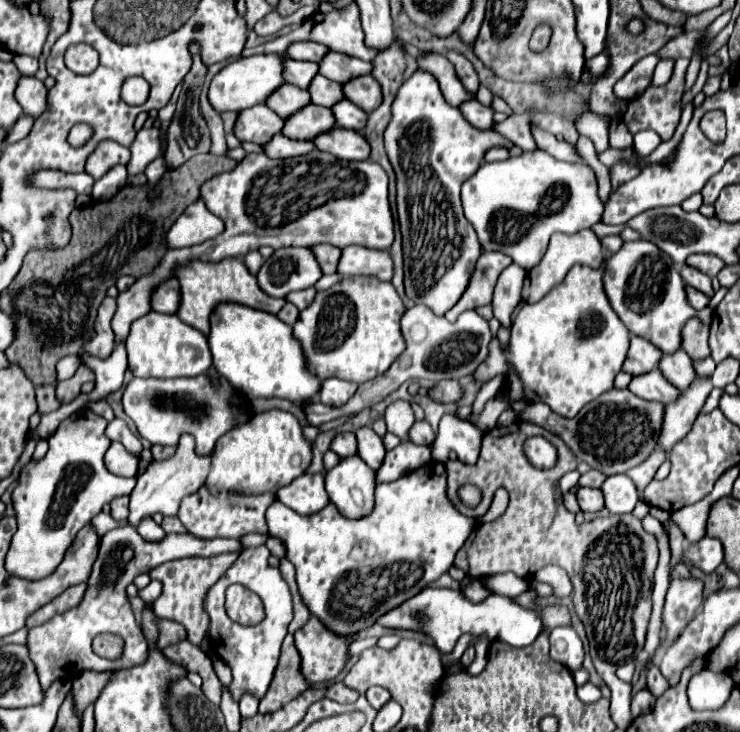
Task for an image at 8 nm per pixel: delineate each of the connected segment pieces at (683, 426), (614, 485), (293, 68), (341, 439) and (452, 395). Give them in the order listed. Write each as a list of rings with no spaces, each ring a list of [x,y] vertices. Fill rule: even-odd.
[[[696,375],[696,381],[692,381],[692,385],[688,385],[688,389],[682,391],[680,399],[672,401],[672,405],[666,405],[666,415],[660,435],[662,449],[670,451],[692,429],[712,389],[714,389],[712,377]]]
[[[610,475],[602,483],[604,505],[610,513],[632,513],[638,503],[638,491],[630,477],[626,475]]]
[[[288,57],[288,61],[284,61],[284,81],[298,85],[300,89],[308,89],[310,81],[314,79],[314,75],[318,73],[318,65],[316,63],[304,63],[304,61],[294,61]]]
[[[340,433],[332,439],[330,449],[338,455],[338,457],[350,457],[356,453],[356,437],[354,433]]]
[[[438,381],[430,389],[430,397],[438,403],[456,403],[462,397],[462,389],[458,381]]]

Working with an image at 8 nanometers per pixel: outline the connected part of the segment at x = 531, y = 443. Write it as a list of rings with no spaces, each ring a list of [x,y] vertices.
[[[532,437],[532,439],[528,439],[524,443],[524,453],[526,453],[526,459],[532,465],[536,465],[538,469],[550,469],[558,461],[556,447],[550,441],[546,441],[544,437]]]

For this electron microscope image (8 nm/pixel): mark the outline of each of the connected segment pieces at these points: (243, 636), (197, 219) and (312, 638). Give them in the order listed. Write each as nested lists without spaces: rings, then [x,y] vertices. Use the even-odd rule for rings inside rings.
[[[258,545],[258,547],[246,547],[242,549],[242,553],[238,555],[238,559],[234,561],[234,565],[224,573],[224,577],[220,577],[220,581],[216,581],[216,585],[212,585],[212,589],[208,589],[206,597],[204,597],[204,609],[210,617],[210,627],[208,627],[208,635],[210,641],[214,645],[216,655],[230,665],[234,681],[228,687],[234,695],[234,699],[238,701],[240,695],[244,691],[250,691],[252,695],[256,695],[258,699],[262,699],[270,687],[270,681],[274,677],[274,669],[278,665],[278,657],[280,657],[280,645],[288,633],[288,625],[292,621],[292,595],[290,595],[290,587],[284,581],[284,577],[280,575],[278,569],[268,565],[268,547],[266,545]],[[232,583],[240,583],[244,587],[248,587],[250,591],[258,593],[258,597],[264,603],[264,611],[266,617],[264,621],[260,621],[258,625],[240,625],[234,623],[224,609],[224,591],[232,585]]]
[[[198,199],[188,205],[188,209],[178,217],[178,221],[168,231],[168,247],[192,247],[204,243],[206,239],[214,239],[224,231],[224,223],[220,217],[210,213],[204,203]]]
[[[310,617],[310,621],[294,633],[296,647],[302,655],[302,673],[306,681],[322,683],[338,677],[338,673],[350,661],[348,647],[354,641],[352,637],[336,637],[318,617]]]

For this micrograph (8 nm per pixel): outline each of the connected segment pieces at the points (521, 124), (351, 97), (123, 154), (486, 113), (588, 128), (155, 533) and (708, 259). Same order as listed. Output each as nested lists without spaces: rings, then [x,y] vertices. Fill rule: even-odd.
[[[526,111],[522,115],[512,115],[506,121],[495,123],[492,129],[498,131],[502,137],[508,137],[508,141],[512,141],[522,151],[532,151],[536,149],[536,143],[528,129],[528,121],[532,114],[531,111]]]
[[[372,75],[354,77],[352,81],[344,83],[342,89],[344,89],[344,97],[366,113],[370,113],[380,105],[380,85],[374,81]]]
[[[102,141],[98,149],[88,157],[86,173],[90,173],[94,179],[100,179],[114,165],[128,165],[128,161],[130,161],[130,149],[114,141]]]
[[[474,97],[464,101],[464,105],[458,107],[460,113],[464,115],[464,119],[474,125],[476,129],[490,129],[492,127],[492,109],[484,107],[480,101],[476,101]]]
[[[586,113],[578,117],[576,129],[580,135],[586,135],[594,141],[596,153],[602,153],[610,147],[608,143],[608,127],[610,127],[610,117],[608,115],[598,115],[598,113]]]
[[[148,517],[148,521],[142,523],[142,531],[140,531],[140,535],[142,535],[144,539],[148,539],[148,541],[158,541],[158,539],[164,537],[164,529],[162,529],[154,519],[150,521],[150,517]]]
[[[692,255],[684,261],[686,265],[692,265],[694,269],[700,269],[702,273],[706,273],[708,277],[716,277],[716,273],[724,267],[724,261],[720,261],[714,255]]]

